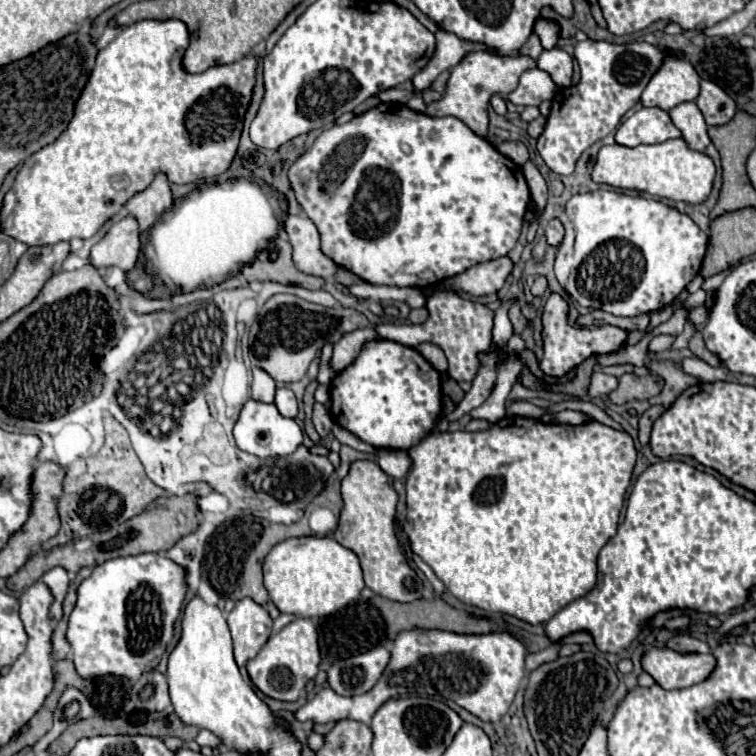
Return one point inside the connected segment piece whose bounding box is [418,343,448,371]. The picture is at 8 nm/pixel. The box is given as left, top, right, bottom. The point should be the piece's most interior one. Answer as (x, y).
(433, 353)

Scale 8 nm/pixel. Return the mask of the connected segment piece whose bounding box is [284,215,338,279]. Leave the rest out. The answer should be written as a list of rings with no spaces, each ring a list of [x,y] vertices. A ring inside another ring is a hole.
[[[290,215],[284,229],[294,247],[294,263],[302,273],[316,277],[330,277],[336,273],[338,265],[326,257],[320,249],[320,233],[316,225],[306,215]]]

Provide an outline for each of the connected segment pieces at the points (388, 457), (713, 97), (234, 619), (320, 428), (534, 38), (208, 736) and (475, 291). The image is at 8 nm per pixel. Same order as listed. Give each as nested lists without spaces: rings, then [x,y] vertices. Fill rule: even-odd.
[[[380,449],[378,451],[378,465],[384,473],[388,473],[392,479],[402,479],[409,472],[412,461],[408,453],[402,450]]]
[[[702,79],[700,81],[700,92],[696,97],[696,105],[700,107],[706,123],[712,125],[726,125],[736,115],[734,99],[712,81]]]
[[[244,597],[228,613],[226,621],[232,631],[236,663],[244,667],[246,661],[256,657],[256,653],[268,641],[272,629],[272,617],[262,605]]]
[[[316,403],[314,405],[314,427],[316,427],[316,431],[318,431],[318,435],[320,437],[328,437],[330,435],[330,431],[332,431],[332,417],[330,417],[330,413],[326,411],[326,407],[322,405],[322,403]]]
[[[530,35],[530,39],[524,43],[524,47],[520,49],[520,55],[528,55],[528,57],[532,57],[532,59],[536,59],[540,53],[544,51],[544,47],[542,47],[542,43],[540,43],[540,39],[538,39],[538,35]]]
[[[202,729],[202,731],[198,733],[198,737],[196,737],[196,743],[198,743],[200,747],[204,747],[204,745],[216,747],[216,745],[220,745],[220,739],[218,739],[214,733],[210,733],[208,729]]]
[[[498,257],[494,261],[480,263],[476,267],[470,267],[468,271],[444,281],[440,289],[452,289],[452,291],[466,291],[474,297],[490,295],[502,289],[506,277],[512,273],[512,259],[510,257]]]

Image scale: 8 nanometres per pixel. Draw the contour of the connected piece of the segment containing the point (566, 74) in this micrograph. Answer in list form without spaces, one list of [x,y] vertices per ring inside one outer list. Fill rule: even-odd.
[[[558,47],[544,51],[536,63],[540,69],[550,73],[550,77],[556,85],[564,85],[564,87],[570,85],[574,71],[572,71],[572,57],[566,51],[562,51]]]

